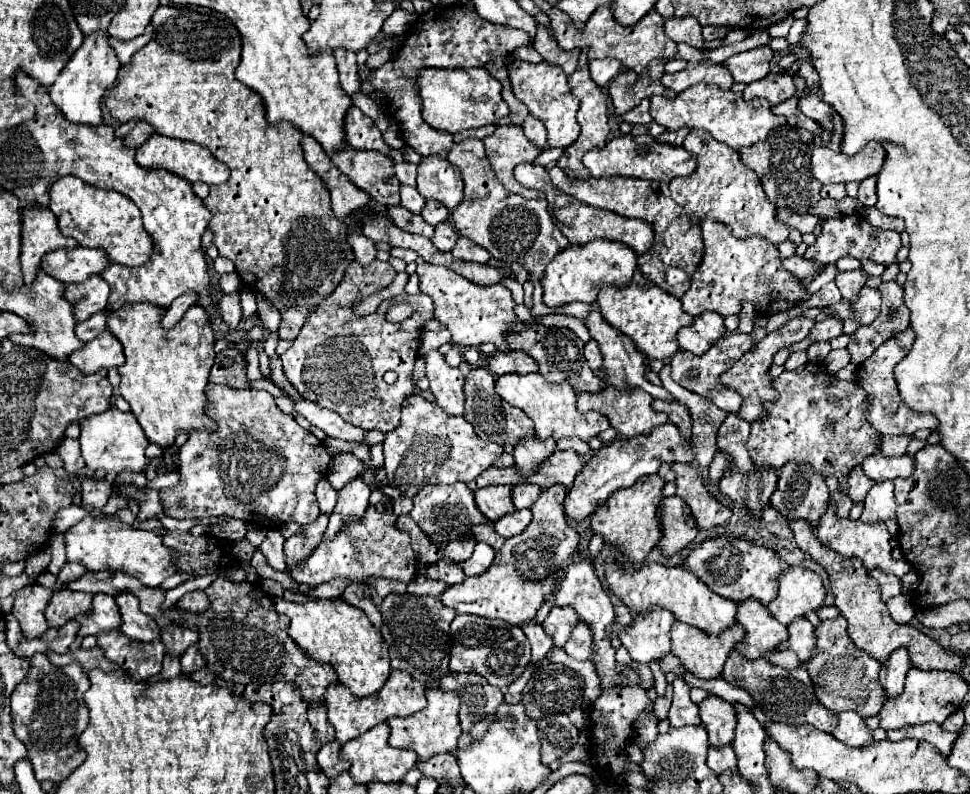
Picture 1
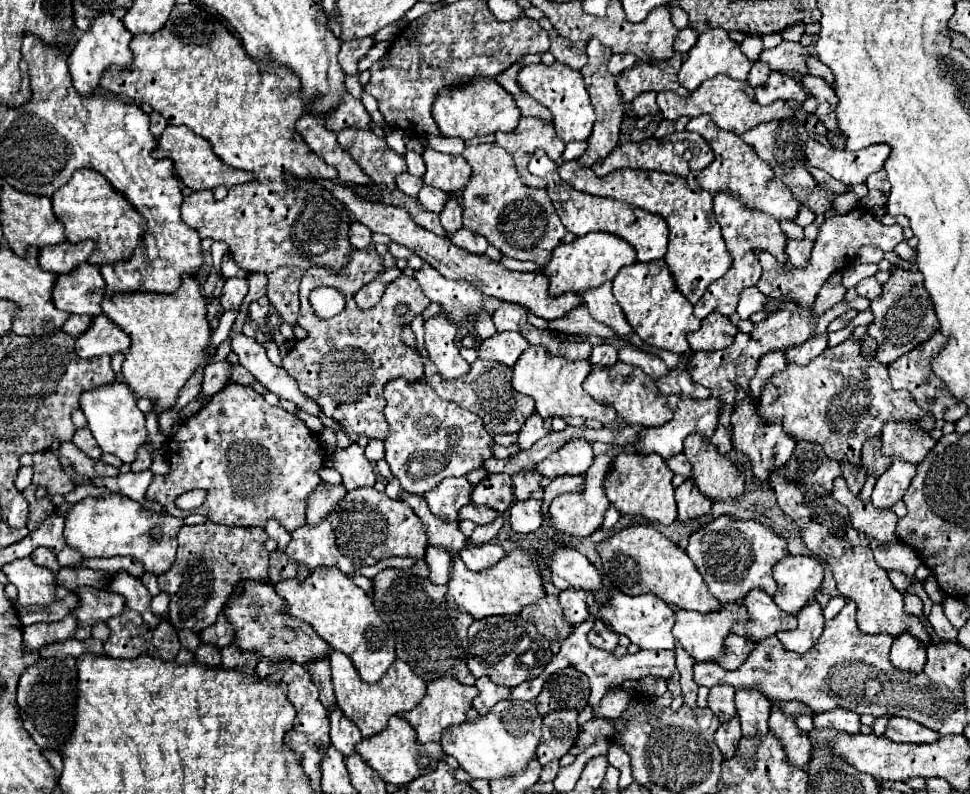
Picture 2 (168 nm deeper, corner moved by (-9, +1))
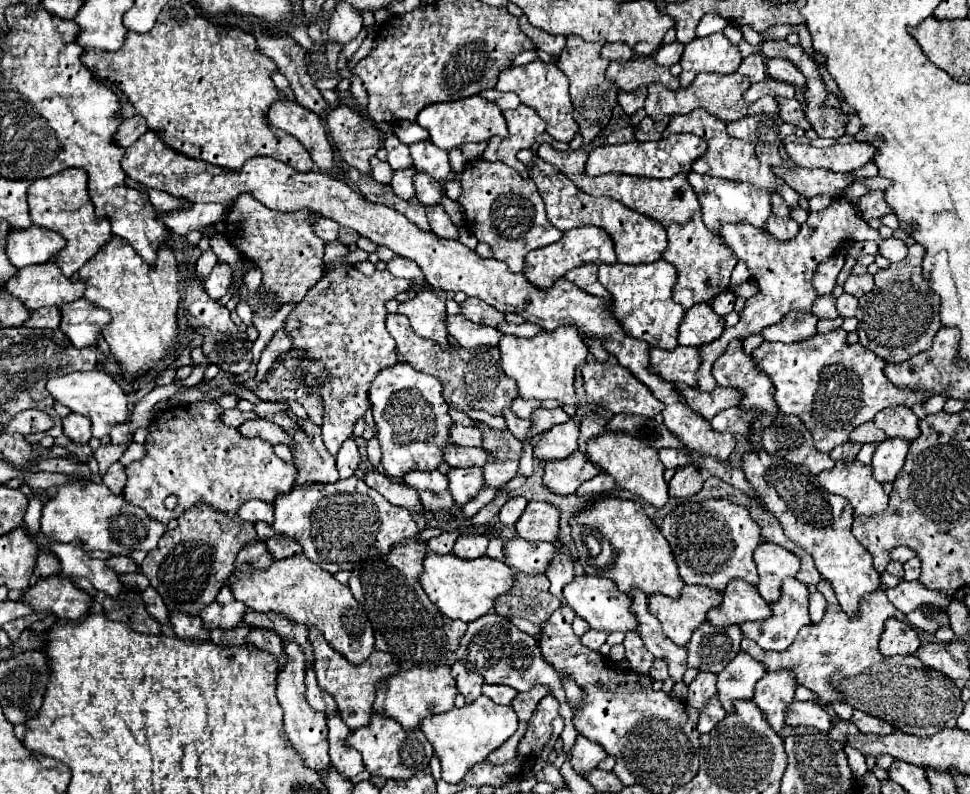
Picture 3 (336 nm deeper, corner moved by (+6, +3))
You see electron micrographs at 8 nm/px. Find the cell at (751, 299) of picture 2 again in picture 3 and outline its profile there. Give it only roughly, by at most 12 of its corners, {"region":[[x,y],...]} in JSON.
{"region":[[737,262],[731,288],[749,280],[749,268],[745,262]]}

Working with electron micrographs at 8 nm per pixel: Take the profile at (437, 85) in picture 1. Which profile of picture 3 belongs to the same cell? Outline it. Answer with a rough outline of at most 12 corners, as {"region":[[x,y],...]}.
{"region":[[481,96],[425,106],[417,122],[443,150],[509,134]]}

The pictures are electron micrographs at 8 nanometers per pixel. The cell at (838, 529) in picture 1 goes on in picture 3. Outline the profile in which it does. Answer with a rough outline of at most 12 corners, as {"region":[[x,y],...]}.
{"region":[[837,460],[817,478],[855,516],[881,514],[889,496],[859,460]]}

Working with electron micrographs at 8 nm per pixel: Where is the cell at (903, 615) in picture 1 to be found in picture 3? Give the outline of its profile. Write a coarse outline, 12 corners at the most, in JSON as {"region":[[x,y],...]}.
{"region":[[901,580],[887,590],[897,610],[909,614],[923,604],[949,600],[925,590],[917,580]]}

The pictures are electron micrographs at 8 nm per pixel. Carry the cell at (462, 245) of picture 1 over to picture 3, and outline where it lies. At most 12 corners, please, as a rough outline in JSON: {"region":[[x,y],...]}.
{"region":[[425,206],[431,230],[457,240],[459,226],[443,206]]}

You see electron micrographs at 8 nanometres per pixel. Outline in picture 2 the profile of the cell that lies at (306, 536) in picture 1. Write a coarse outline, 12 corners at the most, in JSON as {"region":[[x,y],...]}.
{"region":[[324,486],[308,498],[306,524],[320,524],[346,496],[344,486]]}

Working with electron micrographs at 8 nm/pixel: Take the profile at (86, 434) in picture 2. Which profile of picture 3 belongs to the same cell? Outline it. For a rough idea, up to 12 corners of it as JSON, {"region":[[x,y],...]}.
{"region":[[75,412],[63,418],[63,432],[77,444],[91,438],[91,420]]}

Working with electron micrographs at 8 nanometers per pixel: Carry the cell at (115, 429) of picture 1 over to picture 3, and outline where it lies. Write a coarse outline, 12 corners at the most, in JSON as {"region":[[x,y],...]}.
{"region":[[103,370],[47,382],[95,438],[127,420],[127,392]]}

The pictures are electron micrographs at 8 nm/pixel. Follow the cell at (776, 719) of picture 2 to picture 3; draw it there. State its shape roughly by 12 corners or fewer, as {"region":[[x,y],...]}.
{"region":[[793,670],[767,672],[753,700],[779,732],[793,702]]}

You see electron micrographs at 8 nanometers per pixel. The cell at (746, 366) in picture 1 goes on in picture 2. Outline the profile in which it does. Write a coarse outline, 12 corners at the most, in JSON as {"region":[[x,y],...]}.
{"region":[[826,284],[820,290],[812,316],[820,318],[846,294],[842,286]]}

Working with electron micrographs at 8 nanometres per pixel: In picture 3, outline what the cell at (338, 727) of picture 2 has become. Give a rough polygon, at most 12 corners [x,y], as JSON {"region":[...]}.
{"region":[[307,668],[307,702],[325,714],[337,710],[333,696],[323,692]]}

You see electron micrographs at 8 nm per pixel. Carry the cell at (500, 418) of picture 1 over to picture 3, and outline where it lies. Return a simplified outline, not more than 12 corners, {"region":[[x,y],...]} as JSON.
{"region":[[387,316],[397,352],[461,412],[511,406],[497,346],[441,348]]}

